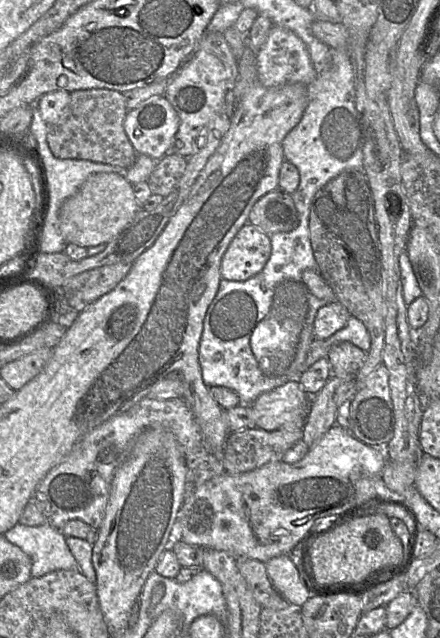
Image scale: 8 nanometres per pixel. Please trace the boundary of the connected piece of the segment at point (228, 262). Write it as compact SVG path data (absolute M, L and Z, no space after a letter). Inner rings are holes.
M247 222L236 233L222 257L221 278L245 281L264 268L270 255L270 235Z

